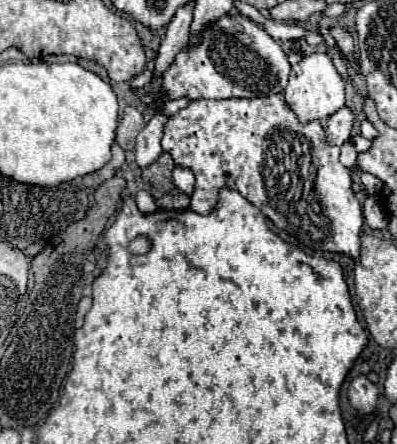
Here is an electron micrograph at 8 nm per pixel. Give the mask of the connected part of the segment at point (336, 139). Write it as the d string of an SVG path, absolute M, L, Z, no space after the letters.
M346 106L340 108L336 114L332 114L324 124L326 142L334 146L342 146L352 134L352 122L354 122L354 116Z

